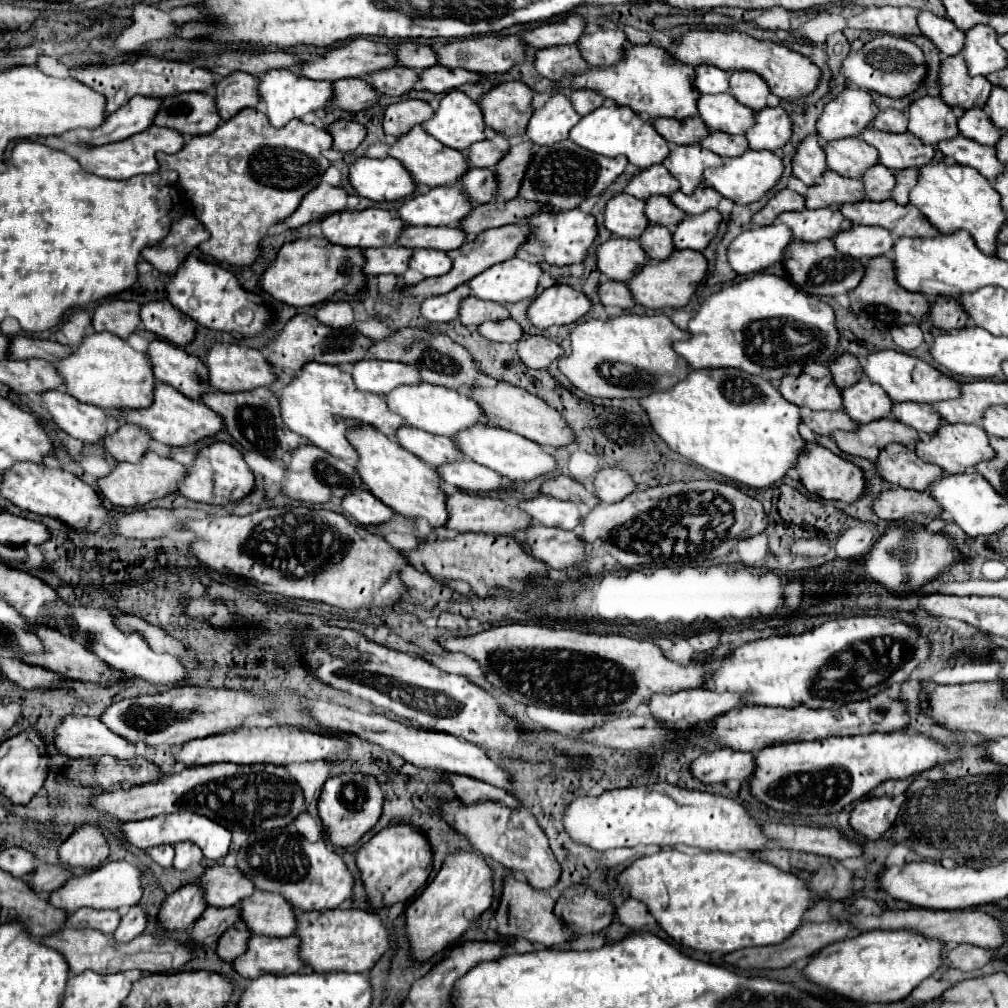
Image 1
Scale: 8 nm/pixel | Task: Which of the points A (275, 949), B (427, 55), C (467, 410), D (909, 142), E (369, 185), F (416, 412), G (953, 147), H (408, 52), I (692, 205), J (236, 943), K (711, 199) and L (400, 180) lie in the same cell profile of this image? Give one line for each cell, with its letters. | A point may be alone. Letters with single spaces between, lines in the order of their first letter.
A
B H
C F
D
E L
G
I K
J

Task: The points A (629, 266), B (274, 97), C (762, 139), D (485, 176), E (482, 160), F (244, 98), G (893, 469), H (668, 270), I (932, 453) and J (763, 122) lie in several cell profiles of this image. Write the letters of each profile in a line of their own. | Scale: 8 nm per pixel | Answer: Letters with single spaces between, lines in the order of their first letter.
A
B
C J
D
E
F
G
H
I

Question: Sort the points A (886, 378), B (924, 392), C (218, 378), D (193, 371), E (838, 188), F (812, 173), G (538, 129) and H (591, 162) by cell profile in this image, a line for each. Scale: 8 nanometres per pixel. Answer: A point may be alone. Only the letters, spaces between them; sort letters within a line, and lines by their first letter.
A B
C
D
E
F
G
H

